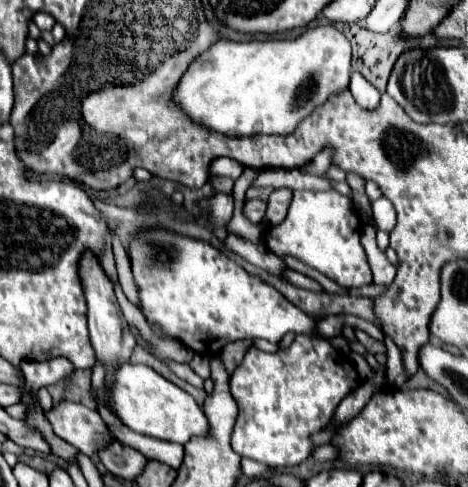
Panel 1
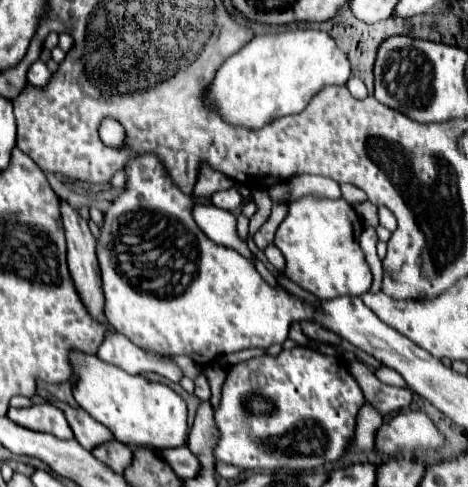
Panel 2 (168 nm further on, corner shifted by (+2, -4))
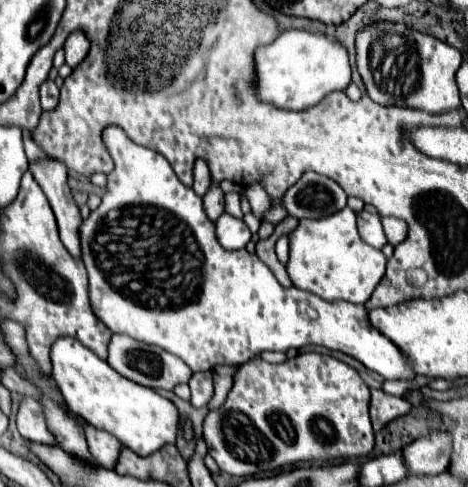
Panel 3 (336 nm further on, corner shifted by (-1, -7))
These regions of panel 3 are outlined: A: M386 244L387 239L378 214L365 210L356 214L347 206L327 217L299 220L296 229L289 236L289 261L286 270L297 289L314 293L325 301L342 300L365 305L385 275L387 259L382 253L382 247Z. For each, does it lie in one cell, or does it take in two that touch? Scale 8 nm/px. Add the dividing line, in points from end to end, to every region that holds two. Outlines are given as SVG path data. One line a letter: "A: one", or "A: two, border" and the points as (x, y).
A: two, border (357, 214), (355, 222), (359, 236), (371, 246), (381, 250)

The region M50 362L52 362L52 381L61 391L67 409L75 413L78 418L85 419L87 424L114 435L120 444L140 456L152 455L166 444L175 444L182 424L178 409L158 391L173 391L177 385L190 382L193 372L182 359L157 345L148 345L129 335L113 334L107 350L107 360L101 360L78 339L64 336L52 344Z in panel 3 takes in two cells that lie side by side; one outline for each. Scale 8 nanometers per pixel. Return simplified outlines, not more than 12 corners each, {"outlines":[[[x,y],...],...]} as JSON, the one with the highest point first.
{"outlines":[[[113,334],[107,363],[150,389],[173,391],[193,372],[182,359]],[[64,336],[51,378],[69,412],[137,455],[175,444],[155,389]]]}

